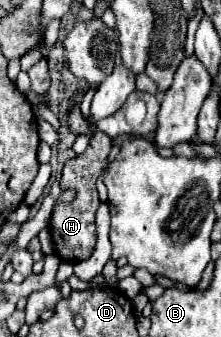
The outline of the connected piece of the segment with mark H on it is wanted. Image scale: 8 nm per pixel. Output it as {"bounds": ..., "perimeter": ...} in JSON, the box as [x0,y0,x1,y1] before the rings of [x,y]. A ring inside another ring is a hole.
{"bounds":[49,131,113,263],"perimeter":[[[93,131],[91,133],[89,147],[81,155],[65,161],[63,177],[61,177],[61,183],[59,185],[61,185],[61,191],[73,189],[75,191],[75,199],[69,201],[69,203],[65,203],[65,201],[55,203],[53,213],[51,213],[51,223],[49,223],[49,231],[51,231],[51,239],[53,239],[53,251],[63,261],[79,263],[83,259],[89,259],[91,253],[93,253],[93,249],[95,249],[95,241],[97,241],[97,233],[95,233],[95,211],[101,205],[99,193],[95,189],[95,181],[97,181],[99,173],[105,167],[107,155],[111,151],[111,145],[113,145],[113,139],[111,137],[107,137],[101,131]]]}

